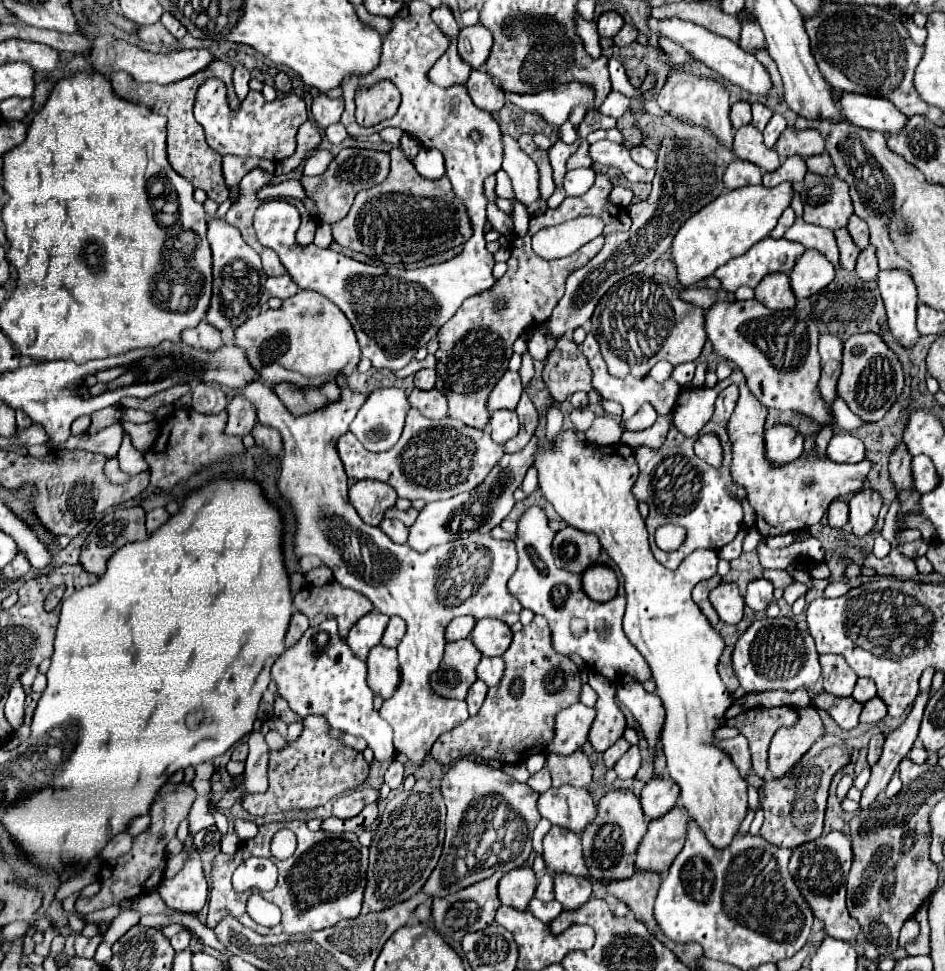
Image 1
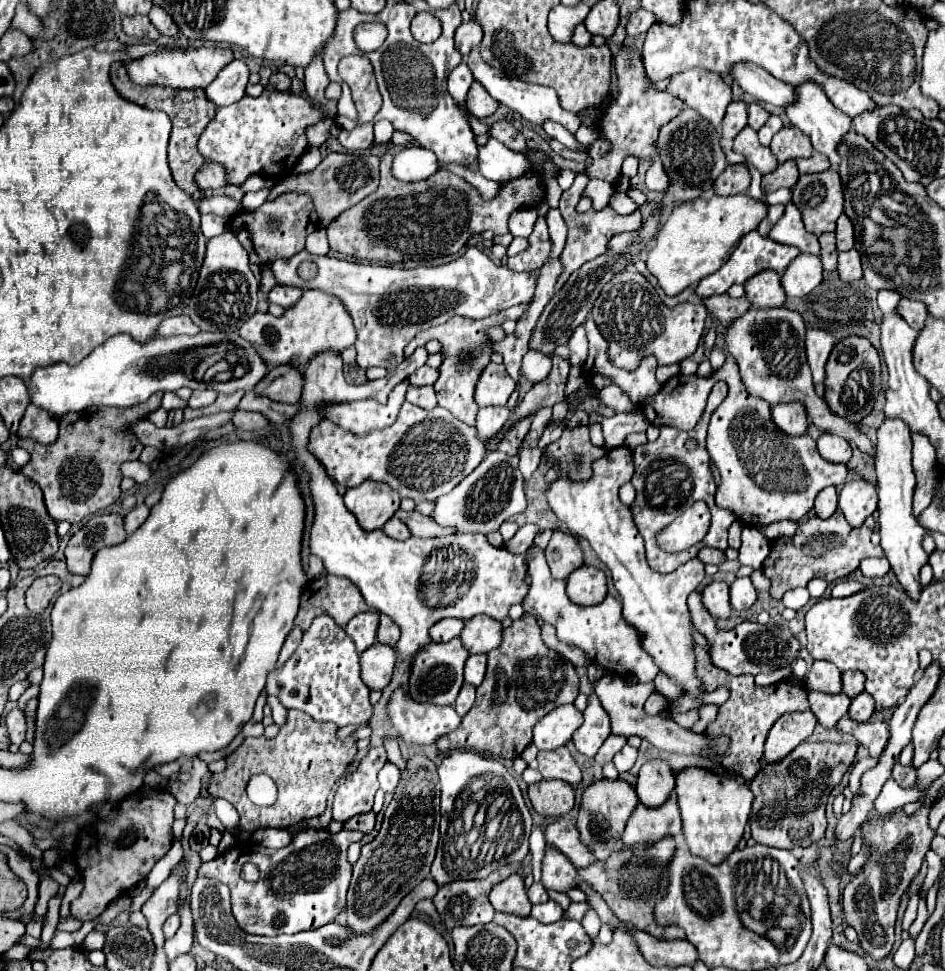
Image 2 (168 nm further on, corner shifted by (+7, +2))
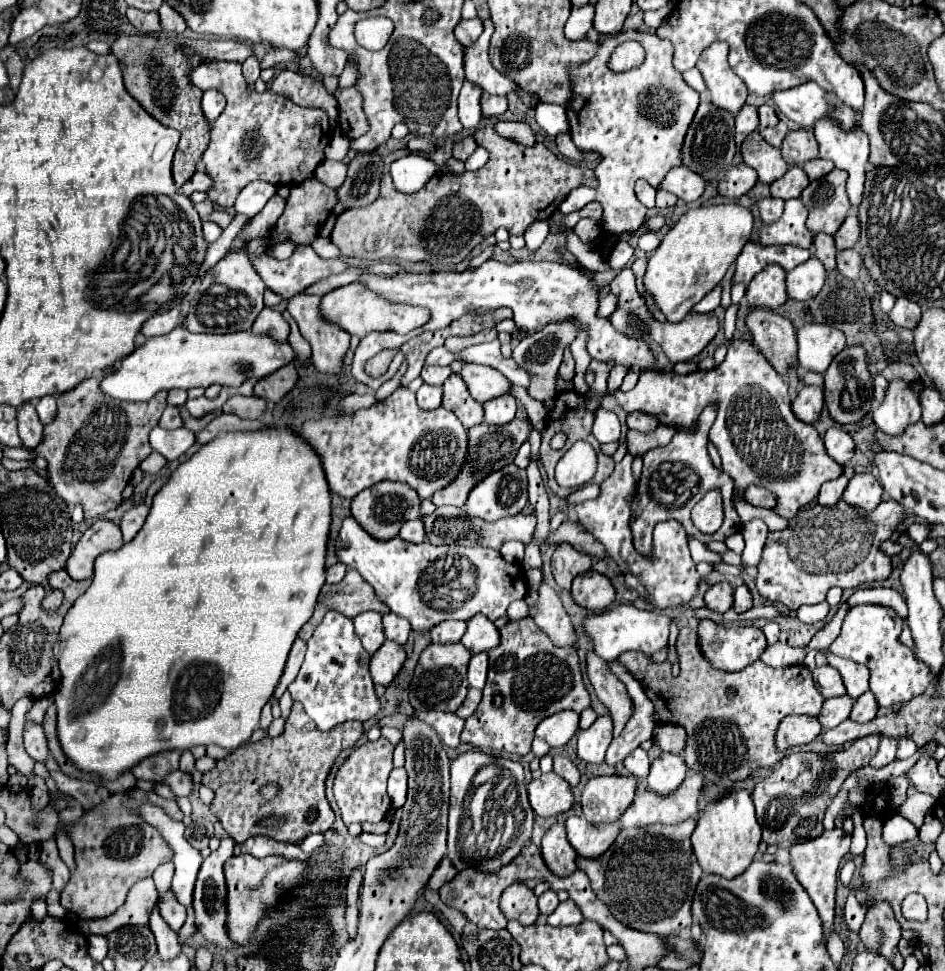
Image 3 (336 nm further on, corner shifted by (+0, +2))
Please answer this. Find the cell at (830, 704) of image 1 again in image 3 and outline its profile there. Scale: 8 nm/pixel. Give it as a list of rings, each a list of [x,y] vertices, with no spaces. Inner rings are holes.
[[[838,696],[838,698],[828,698],[822,704],[822,710],[818,714],[818,722],[822,724],[824,730],[836,728],[840,722],[844,722],[850,716],[854,700],[850,696]]]

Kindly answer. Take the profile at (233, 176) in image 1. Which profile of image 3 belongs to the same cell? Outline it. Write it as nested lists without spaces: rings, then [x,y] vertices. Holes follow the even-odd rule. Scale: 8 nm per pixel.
[[[198,170],[184,186],[178,188],[178,192],[184,196],[190,196],[192,192],[206,192],[206,188],[210,188],[210,176],[206,176],[204,170]]]

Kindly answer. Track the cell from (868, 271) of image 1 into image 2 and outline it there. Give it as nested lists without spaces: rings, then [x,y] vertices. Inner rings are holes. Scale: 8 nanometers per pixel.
[[[847,250],[847,252],[839,252],[839,268],[837,268],[841,280],[845,282],[853,282],[859,280],[863,276],[863,268],[861,268],[861,258],[857,254],[857,250]]]

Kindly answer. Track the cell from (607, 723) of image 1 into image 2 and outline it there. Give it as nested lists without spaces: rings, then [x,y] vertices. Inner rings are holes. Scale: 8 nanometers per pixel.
[[[595,692],[589,694],[589,704],[587,704],[587,708],[585,708],[583,714],[585,714],[585,722],[573,734],[573,742],[575,742],[575,748],[581,754],[593,758],[597,754],[597,750],[601,748],[603,740],[611,734],[609,714],[601,706],[599,698],[595,696]]]

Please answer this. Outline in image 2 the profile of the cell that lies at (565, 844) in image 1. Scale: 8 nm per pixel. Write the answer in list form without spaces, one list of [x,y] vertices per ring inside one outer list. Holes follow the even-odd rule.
[[[559,818],[545,828],[545,842],[555,850],[563,852],[575,868],[587,868],[595,862],[591,852],[583,848],[579,840],[579,830],[569,818]]]

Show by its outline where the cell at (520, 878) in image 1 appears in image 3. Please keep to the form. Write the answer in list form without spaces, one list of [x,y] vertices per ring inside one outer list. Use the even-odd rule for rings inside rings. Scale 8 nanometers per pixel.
[[[512,884],[510,888],[506,888],[500,898],[500,910],[506,920],[518,920],[524,926],[534,924],[540,914],[536,896],[526,884]]]

